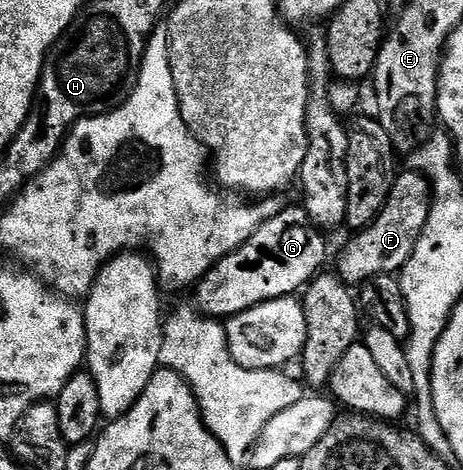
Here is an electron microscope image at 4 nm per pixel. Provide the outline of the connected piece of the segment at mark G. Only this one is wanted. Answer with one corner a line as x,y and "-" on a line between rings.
284,205
272,218
265,220
245,244
225,256
194,287
194,305
200,314
226,320
236,318
257,304
298,295
327,262
324,231
313,224
302,205

